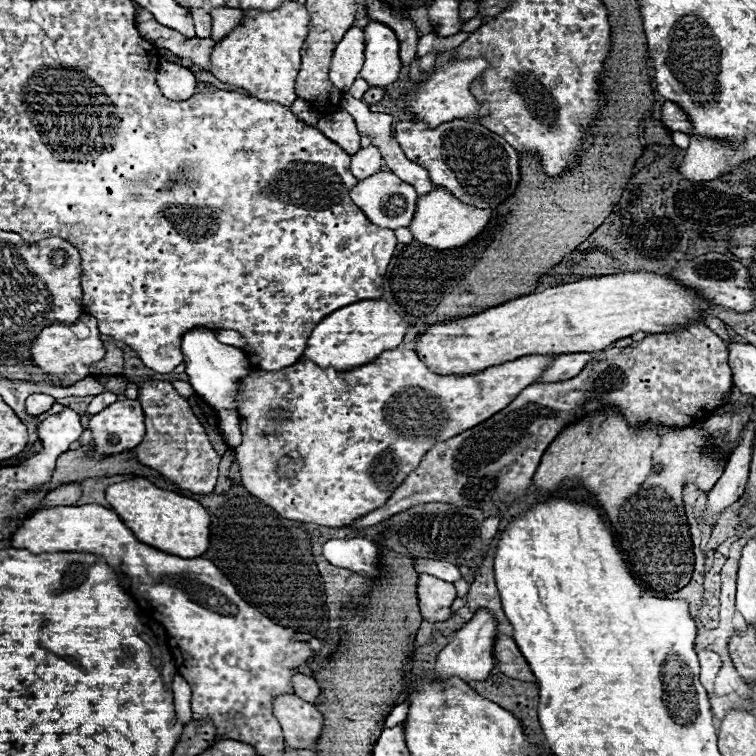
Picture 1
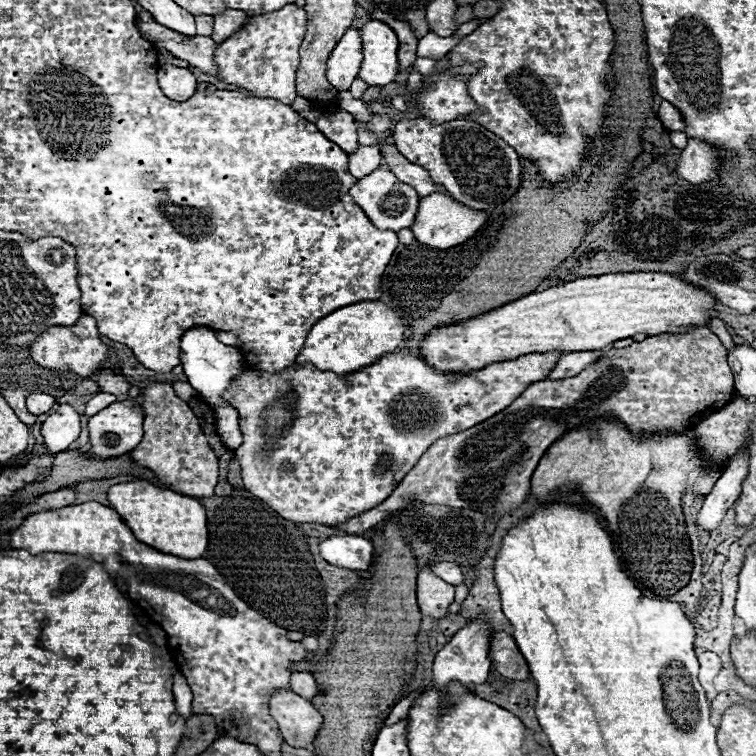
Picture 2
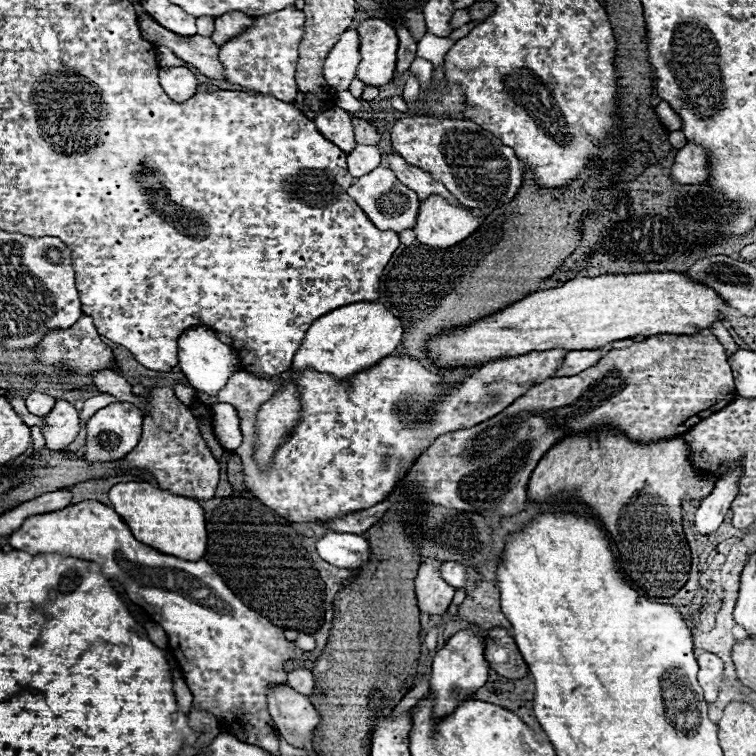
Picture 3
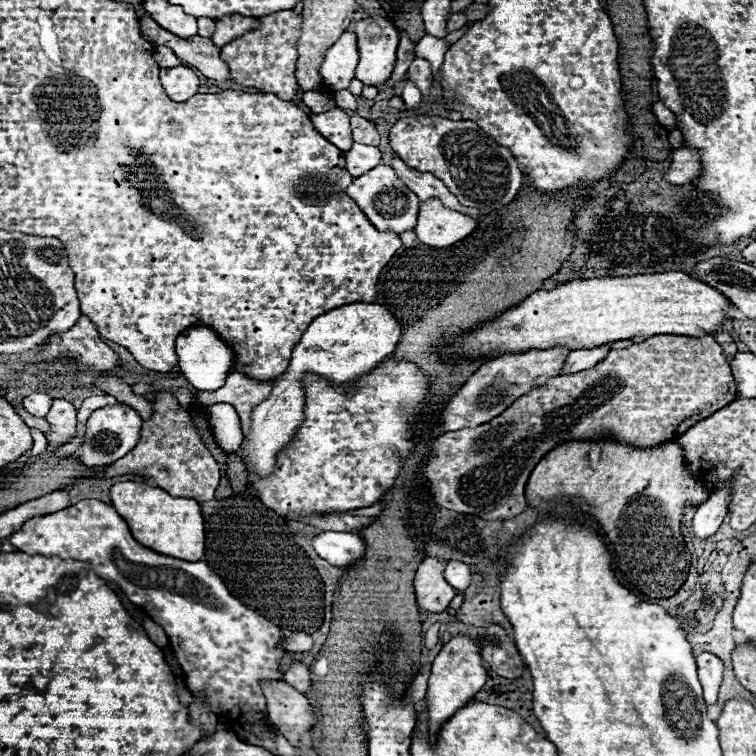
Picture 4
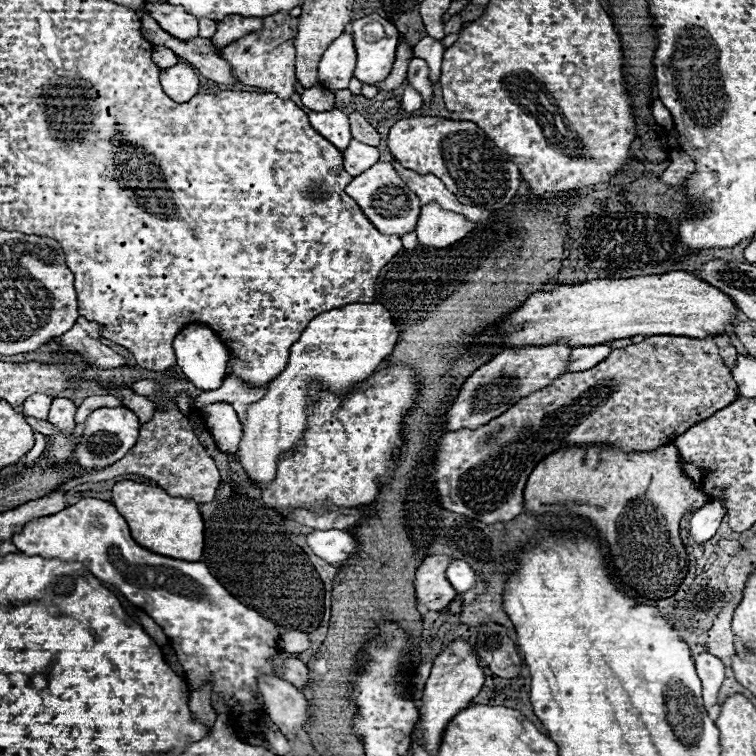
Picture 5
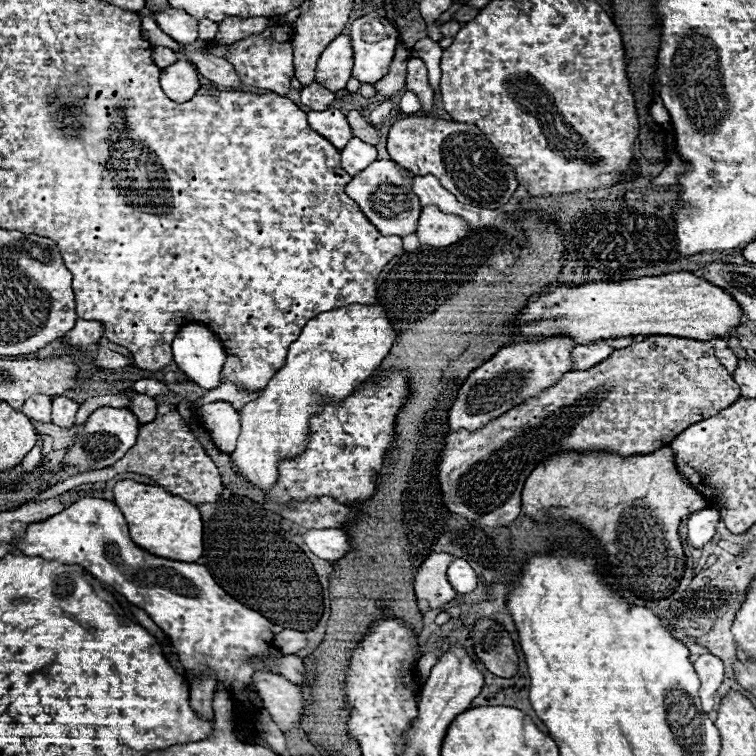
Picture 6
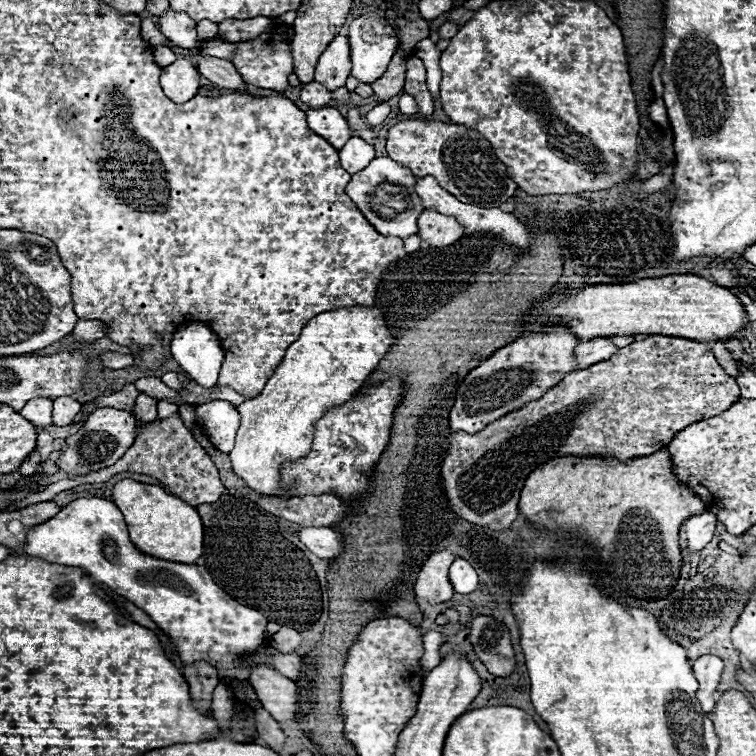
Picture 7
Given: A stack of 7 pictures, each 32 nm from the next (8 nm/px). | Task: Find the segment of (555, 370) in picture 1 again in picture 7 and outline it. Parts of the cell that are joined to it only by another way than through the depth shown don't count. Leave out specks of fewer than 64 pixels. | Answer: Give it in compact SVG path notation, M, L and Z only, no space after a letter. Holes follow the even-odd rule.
M594 338L590 342L580 342L578 348L574 350L574 354L578 360L578 368L588 368L596 362L610 358L616 350L618 348L612 344L610 338Z

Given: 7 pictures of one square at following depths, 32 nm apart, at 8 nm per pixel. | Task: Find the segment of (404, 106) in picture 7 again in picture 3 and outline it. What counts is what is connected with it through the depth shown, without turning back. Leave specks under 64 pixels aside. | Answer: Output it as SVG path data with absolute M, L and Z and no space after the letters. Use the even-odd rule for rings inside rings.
M414 76L408 78L404 92L402 92L402 98L406 100L406 104L416 104L420 100L420 86L418 86L418 80Z

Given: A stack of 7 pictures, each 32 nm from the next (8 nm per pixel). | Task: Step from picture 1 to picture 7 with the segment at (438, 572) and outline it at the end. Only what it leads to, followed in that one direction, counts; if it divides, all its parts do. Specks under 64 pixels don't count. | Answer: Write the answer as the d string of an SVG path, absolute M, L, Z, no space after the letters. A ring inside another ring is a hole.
M456 558L450 566L450 582L458 594L470 594L478 588L478 574L468 560Z

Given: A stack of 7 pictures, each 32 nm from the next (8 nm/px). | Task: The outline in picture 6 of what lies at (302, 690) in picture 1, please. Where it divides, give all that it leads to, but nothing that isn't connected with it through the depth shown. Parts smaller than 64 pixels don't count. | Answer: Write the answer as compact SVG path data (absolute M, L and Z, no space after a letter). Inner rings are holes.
M282 654L276 658L276 666L278 666L278 672L282 676L286 676L290 682L294 684L302 684L304 682L304 664L302 664L302 658L296 656L296 654Z

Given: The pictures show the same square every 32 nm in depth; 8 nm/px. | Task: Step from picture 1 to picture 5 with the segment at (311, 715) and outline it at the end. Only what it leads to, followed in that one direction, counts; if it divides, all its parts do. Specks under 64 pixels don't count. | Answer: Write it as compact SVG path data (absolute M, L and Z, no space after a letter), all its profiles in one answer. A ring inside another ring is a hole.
M258 676L258 688L272 722L284 736L294 738L308 720L308 702L302 692L278 676Z

